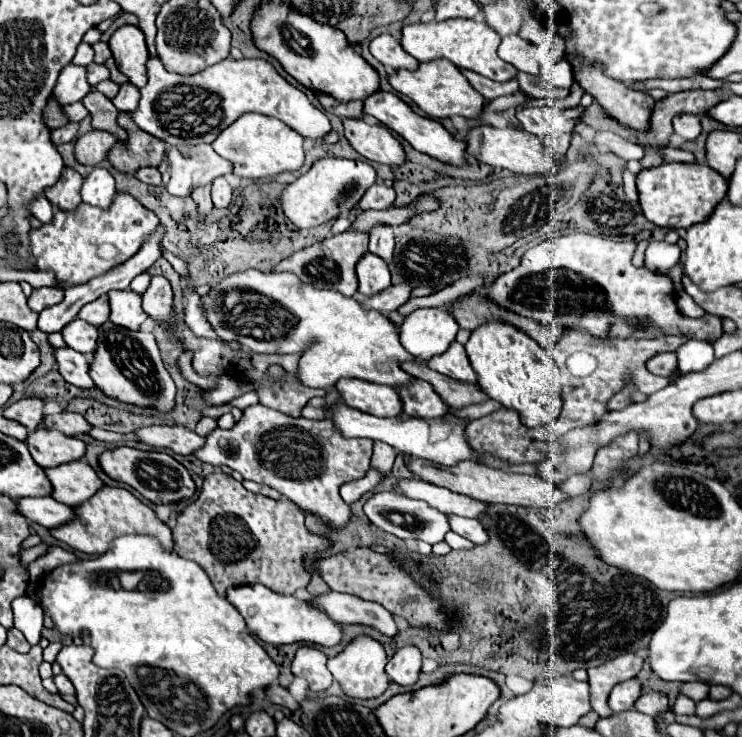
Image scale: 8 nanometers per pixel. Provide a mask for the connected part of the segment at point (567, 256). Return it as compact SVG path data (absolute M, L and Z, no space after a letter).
M592 234L548 238L526 250L518 268L498 276L486 290L486 296L542 324L574 326L600 338L610 336L614 330L618 338L684 334L698 340L718 340L724 334L722 318L714 314L704 314L702 318L684 316L676 306L670 278L646 268L636 268L632 264L634 250L636 242L614 242Z

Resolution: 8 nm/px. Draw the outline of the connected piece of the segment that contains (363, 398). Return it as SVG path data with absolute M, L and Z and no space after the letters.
M342 378L336 384L342 400L360 412L374 414L374 416L400 416L402 414L402 400L392 386L378 386L354 378Z

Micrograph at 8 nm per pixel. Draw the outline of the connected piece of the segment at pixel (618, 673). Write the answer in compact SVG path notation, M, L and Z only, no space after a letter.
M622 654L602 666L588 670L588 684L590 684L590 702L592 710L596 710L600 716L610 716L612 710L608 708L606 700L610 690L624 682L634 678L642 670L644 658L638 654Z

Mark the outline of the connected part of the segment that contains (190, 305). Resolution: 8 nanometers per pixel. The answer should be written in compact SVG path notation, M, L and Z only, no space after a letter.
M188 292L184 314L186 314L184 322L190 328L190 332L194 332L194 336L206 336L210 340L218 338L218 336L214 336L214 328L210 328L210 324L206 320L206 308L202 306L202 296Z

